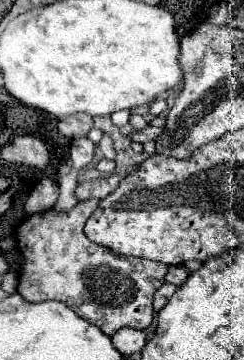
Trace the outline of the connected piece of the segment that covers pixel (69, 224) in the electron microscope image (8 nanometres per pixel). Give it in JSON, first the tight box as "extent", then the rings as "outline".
{"extent":[17,199,167,337],"outline":[[[87,199],[67,213],[43,211],[31,215],[19,227],[23,265],[17,291],[31,303],[47,299],[63,301],[109,337],[123,327],[147,329],[153,321],[153,295],[163,285],[167,265],[149,259],[119,257],[111,249],[89,241],[83,227],[97,207],[97,199]]]}

